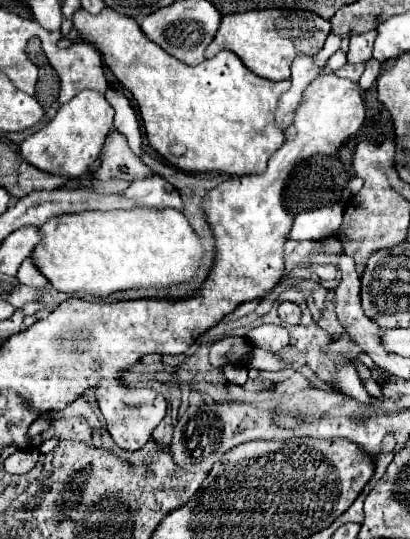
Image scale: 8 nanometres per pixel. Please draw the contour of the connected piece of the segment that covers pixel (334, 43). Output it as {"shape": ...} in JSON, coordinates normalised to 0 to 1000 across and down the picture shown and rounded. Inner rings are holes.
{"shape":[[[810,59],[798,69],[788,89],[768,102],[768,122],[790,126],[798,111],[829,91],[832,71]]]}

